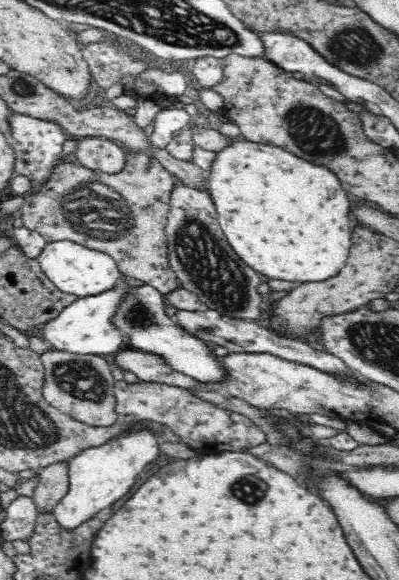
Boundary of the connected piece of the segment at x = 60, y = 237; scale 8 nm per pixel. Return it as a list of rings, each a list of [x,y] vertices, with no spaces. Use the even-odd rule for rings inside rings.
[[[134,151],[128,155],[128,163],[124,171],[110,175],[104,171],[94,171],[94,169],[84,169],[76,163],[66,163],[66,165],[56,165],[50,175],[44,179],[44,183],[32,191],[26,193],[22,199],[20,209],[16,211],[16,217],[24,221],[26,229],[32,229],[44,237],[46,243],[54,241],[74,241],[78,245],[96,249],[100,253],[108,253],[116,259],[120,265],[120,273],[128,279],[142,281],[144,285],[152,285],[164,295],[170,295],[176,291],[178,279],[174,277],[170,269],[170,255],[168,255],[168,221],[170,221],[170,203],[172,203],[172,193],[176,189],[184,187],[184,181],[170,173],[166,167],[162,167],[154,157],[148,157],[140,151]]]

